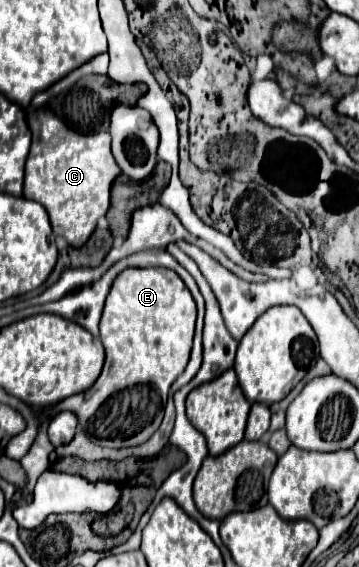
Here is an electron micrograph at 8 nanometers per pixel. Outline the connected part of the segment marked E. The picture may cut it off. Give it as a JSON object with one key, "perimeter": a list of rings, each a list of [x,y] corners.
{"perimeter":[[[126,268],[116,276],[110,288],[99,323],[99,337],[106,348],[104,370],[92,388],[58,402],[58,412],[74,412],[78,416],[78,422],[84,426],[88,438],[98,446],[124,448],[146,442],[160,428],[170,386],[188,364],[194,322],[196,302],[176,272],[168,268]]]}

